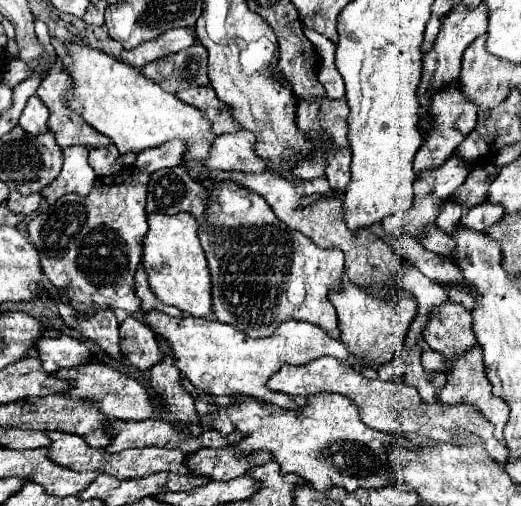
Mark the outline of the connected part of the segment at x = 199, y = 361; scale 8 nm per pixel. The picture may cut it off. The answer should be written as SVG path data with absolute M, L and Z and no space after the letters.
M150 311L150 313L140 313L140 319L154 331L154 335L158 339L164 339L170 345L178 371L184 373L196 389L200 389L204 393L228 395L228 397L246 395L246 397L254 397L262 403L278 405L284 409L286 407L302 407L292 397L270 391L266 387L268 379L284 363L304 365L304 363L318 359L322 355L330 355L336 359L348 357L348 349L340 341L330 337L318 325L312 325L306 321L290 319L290 321L280 323L280 327L276 329L276 333L272 337L252 339L252 337L240 333L238 329L234 329L226 323L212 321L208 317L204 317L204 319L196 319L196 317L176 319L176 317L164 315L160 311Z

